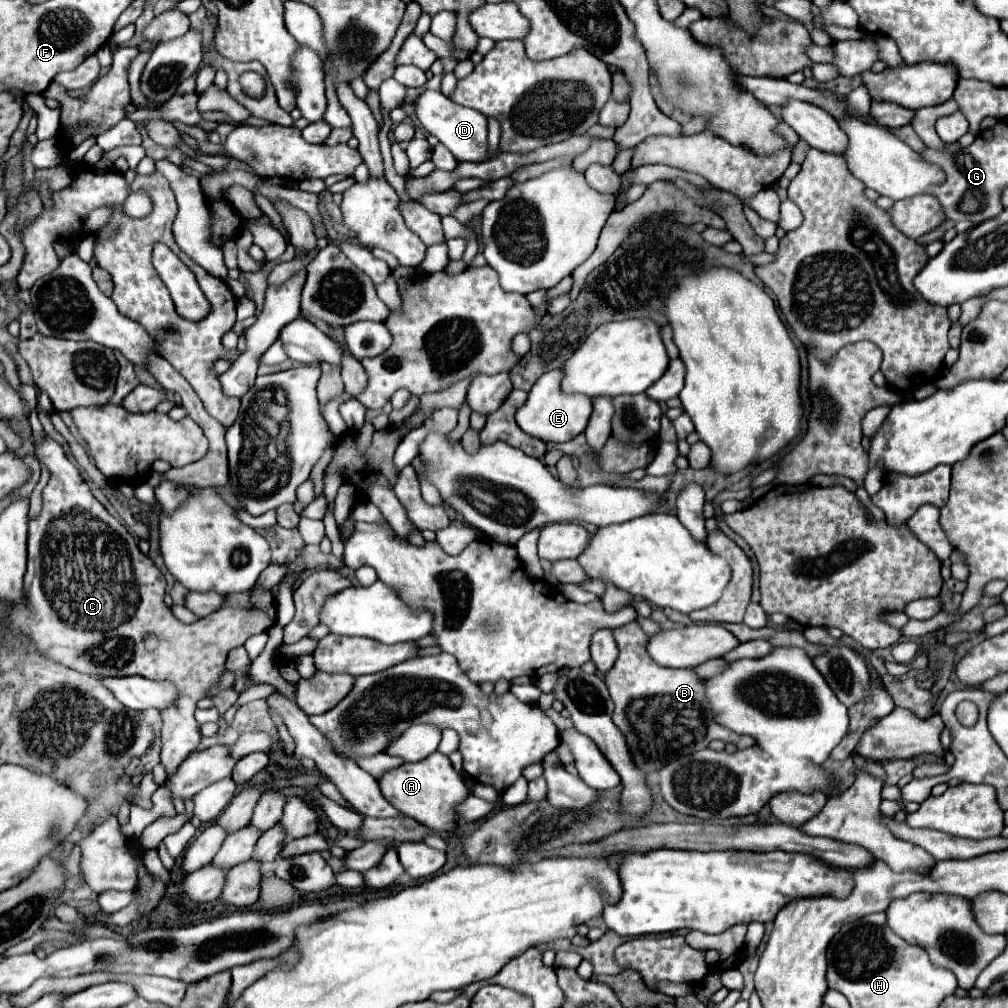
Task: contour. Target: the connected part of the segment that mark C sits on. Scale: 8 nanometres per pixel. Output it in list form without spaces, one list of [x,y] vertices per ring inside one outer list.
[[[45,437],[43,443],[35,447],[35,453],[39,453],[41,461],[47,465],[47,469],[51,471],[51,477],[49,477],[47,487],[45,487],[43,493],[41,493],[43,505],[41,505],[39,515],[37,515],[35,519],[29,519],[29,537],[27,537],[27,551],[29,551],[29,555],[27,555],[27,573],[25,573],[25,591],[27,591],[27,595],[29,595],[29,607],[19,607],[19,609],[17,609],[17,607],[9,607],[9,605],[1,603],[1,605],[7,609],[7,617],[5,617],[5,623],[7,623],[7,625],[5,625],[5,627],[13,627],[13,631],[23,631],[23,633],[27,633],[27,635],[37,643],[37,647],[39,647],[39,651],[41,651],[43,655],[47,655],[49,659],[53,659],[53,661],[57,661],[57,663],[61,663],[61,665],[65,665],[65,667],[71,667],[71,669],[81,671],[81,673],[87,673],[87,675],[95,675],[95,677],[143,675],[143,677],[153,679],[153,681],[169,679],[169,681],[181,691],[181,699],[178,699],[174,705],[161,711],[163,721],[161,727],[161,763],[165,765],[165,771],[167,771],[167,773],[175,773],[177,767],[181,765],[181,761],[183,761],[191,751],[197,749],[199,739],[201,739],[201,735],[199,735],[199,723],[195,721],[194,717],[197,701],[203,699],[203,697],[207,697],[211,689],[219,687],[219,681],[221,681],[221,677],[223,677],[223,673],[225,673],[225,659],[227,659],[227,653],[229,653],[233,647],[243,645],[243,643],[247,641],[247,637],[251,637],[251,635],[255,635],[255,633],[267,631],[267,629],[277,621],[275,599],[273,599],[273,595],[271,595],[269,591],[257,591],[257,589],[253,587],[253,589],[249,589],[249,591],[245,591],[245,593],[227,595],[227,597],[225,597],[225,605],[223,605],[219,611],[211,613],[209,617],[199,619],[197,623],[193,623],[193,625],[189,625],[189,627],[183,627],[183,623],[171,613],[171,609],[169,609],[169,607],[163,603],[163,599],[161,599],[161,589],[165,589],[165,579],[163,579],[161,571],[153,565],[153,561],[151,561],[147,555],[143,555],[143,553],[139,551],[137,541],[133,539],[133,535],[131,535],[113,515],[109,515],[107,509],[91,495],[89,485],[81,479],[77,467],[65,457],[61,445],[57,445],[51,437]]]

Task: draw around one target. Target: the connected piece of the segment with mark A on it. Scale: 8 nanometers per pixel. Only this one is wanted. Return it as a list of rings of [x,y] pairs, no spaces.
[[[439,751],[431,753],[429,757],[417,761],[417,763],[403,763],[387,775],[381,775],[379,787],[383,797],[399,809],[403,815],[417,819],[421,825],[433,829],[433,831],[451,831],[457,827],[453,807],[461,803],[469,793],[463,783],[463,777],[453,771],[451,761],[447,755],[441,755]]]

